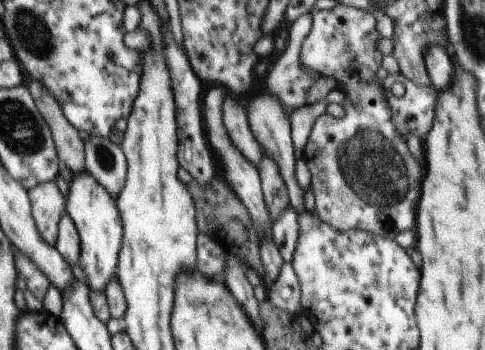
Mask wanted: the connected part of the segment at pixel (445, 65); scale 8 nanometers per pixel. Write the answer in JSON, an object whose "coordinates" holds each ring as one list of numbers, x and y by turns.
{"coordinates":[[427,45,424,48,424,59,431,84,437,91,450,87,453,76,453,58,447,55,444,46]]}

